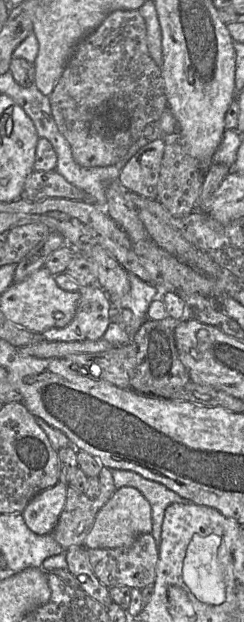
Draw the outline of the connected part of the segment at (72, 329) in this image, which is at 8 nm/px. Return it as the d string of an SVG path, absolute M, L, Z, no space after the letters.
M97 284L80 287L80 299L72 321L63 328L42 332L48 341L95 341L103 338L111 323L111 302L106 292Z

